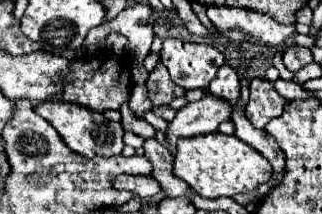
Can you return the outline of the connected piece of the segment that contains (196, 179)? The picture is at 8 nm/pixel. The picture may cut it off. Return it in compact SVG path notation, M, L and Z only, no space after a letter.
M216 131L178 139L174 175L186 181L202 197L234 197L236 193L250 193L260 183L266 183L272 177L272 169L256 149L240 141L236 135L222 135Z

